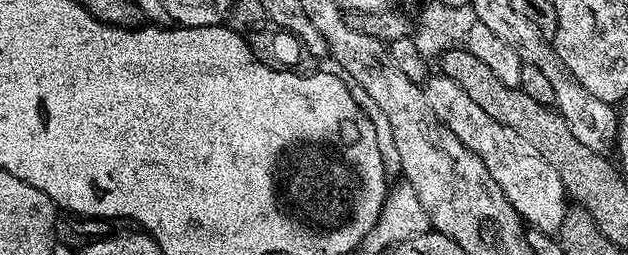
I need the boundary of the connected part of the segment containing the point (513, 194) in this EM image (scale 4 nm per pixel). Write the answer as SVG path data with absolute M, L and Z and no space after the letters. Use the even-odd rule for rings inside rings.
M443 75L429 76L426 92L434 115L438 115L440 122L462 139L470 152L482 159L486 171L490 171L490 179L502 187L506 199L520 212L521 218L532 229L559 234L566 212L566 194L558 171L554 171L554 167L550 167L550 163L546 163L546 159L542 159L542 155L538 155L518 131L510 131L510 127L498 123L498 119L486 115L486 111L482 111L482 107L478 107L478 103L474 103L454 79Z

